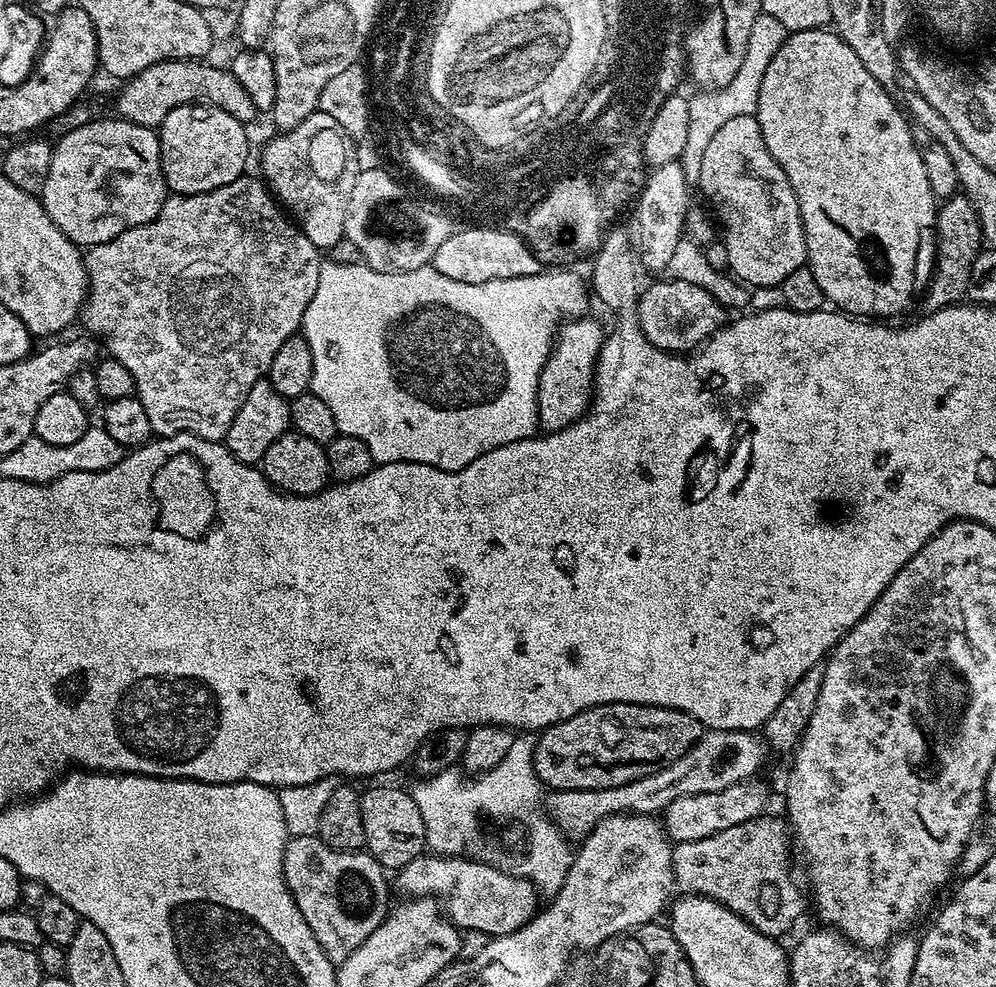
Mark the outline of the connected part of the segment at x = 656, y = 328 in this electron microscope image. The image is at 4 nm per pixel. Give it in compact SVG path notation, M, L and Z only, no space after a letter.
M660 278L657 284L639 293L634 309L642 334L664 352L688 354L712 337L726 323L726 309L718 303L702 286L671 278Z

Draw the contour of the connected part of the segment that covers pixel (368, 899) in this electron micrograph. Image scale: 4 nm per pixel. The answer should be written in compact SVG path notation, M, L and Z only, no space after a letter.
M319 835L291 837L284 847L284 877L290 894L298 910L302 910L306 926L310 926L314 938L318 938L318 946L322 946L326 958L330 958L337 966L350 954L354 954L354 950L358 950L358 946L362 946L362 942L366 942L366 938L370 938L370 934L374 934L374 930L378 930L378 926L387 918L390 911L390 880L384 876L387 876L386 870L373 858L371 852L334 850L329 844L322 842Z

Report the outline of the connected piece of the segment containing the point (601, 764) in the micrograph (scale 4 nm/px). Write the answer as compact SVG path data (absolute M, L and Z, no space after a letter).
M599 704L539 733L532 761L545 789L593 792L634 782L682 758L706 729L689 712L657 704Z

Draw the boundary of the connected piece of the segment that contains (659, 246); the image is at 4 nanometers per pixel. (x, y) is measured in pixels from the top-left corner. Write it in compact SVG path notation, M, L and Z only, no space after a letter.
M678 162L663 164L652 168L647 173L646 179L635 197L636 224L640 227L638 260L643 267L645 264L652 272L663 273L668 267L670 258L674 258L674 250L678 250L678 242L685 239L686 221L690 207L688 188L690 188L690 182Z

